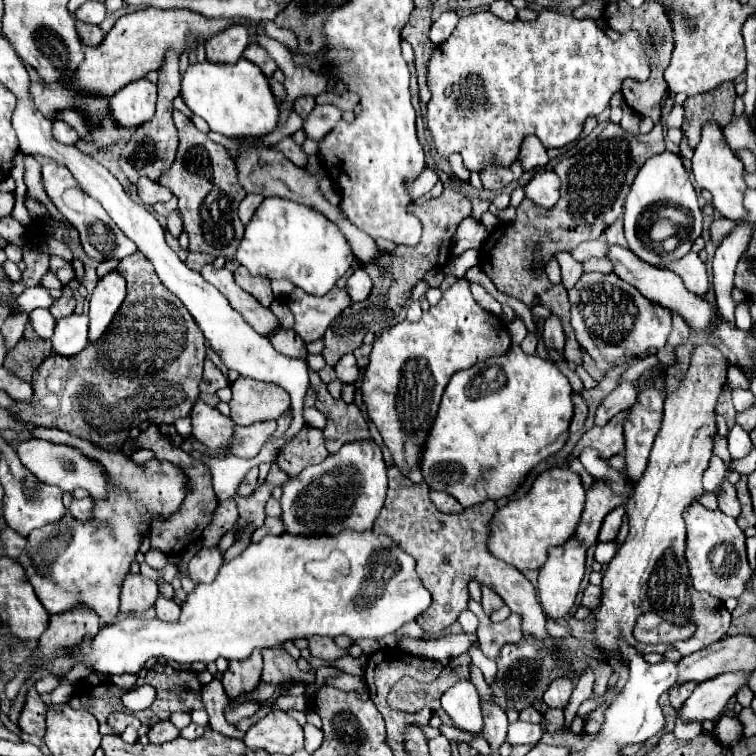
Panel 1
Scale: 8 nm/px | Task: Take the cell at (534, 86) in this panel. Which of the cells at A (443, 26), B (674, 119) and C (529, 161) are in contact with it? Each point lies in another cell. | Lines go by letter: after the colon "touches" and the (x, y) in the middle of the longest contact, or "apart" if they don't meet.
A: touches (450, 34)
B: apart
C: touches (527, 138)

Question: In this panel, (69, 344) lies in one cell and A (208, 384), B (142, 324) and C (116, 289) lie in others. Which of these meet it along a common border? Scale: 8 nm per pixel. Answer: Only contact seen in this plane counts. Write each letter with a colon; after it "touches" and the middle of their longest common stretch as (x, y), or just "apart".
A: apart
B: touches (70, 355)
C: touches (87, 330)

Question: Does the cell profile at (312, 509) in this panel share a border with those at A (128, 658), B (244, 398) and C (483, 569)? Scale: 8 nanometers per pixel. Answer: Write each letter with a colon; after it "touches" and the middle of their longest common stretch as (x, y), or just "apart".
A: touches (325, 535)
B: apart
C: touches (383, 501)

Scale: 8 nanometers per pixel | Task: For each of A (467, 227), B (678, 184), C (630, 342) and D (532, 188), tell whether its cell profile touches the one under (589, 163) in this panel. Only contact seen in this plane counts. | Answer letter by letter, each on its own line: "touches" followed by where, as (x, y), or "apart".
A: touches (485, 241)
B: touches (634, 178)
C: touches (570, 321)
D: touches (560, 188)

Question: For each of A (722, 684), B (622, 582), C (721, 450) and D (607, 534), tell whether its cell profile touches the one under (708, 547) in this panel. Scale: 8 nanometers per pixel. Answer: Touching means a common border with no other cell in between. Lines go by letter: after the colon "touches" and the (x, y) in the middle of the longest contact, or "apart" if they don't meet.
A: apart
B: touches (686, 559)
C: apart
D: apart

